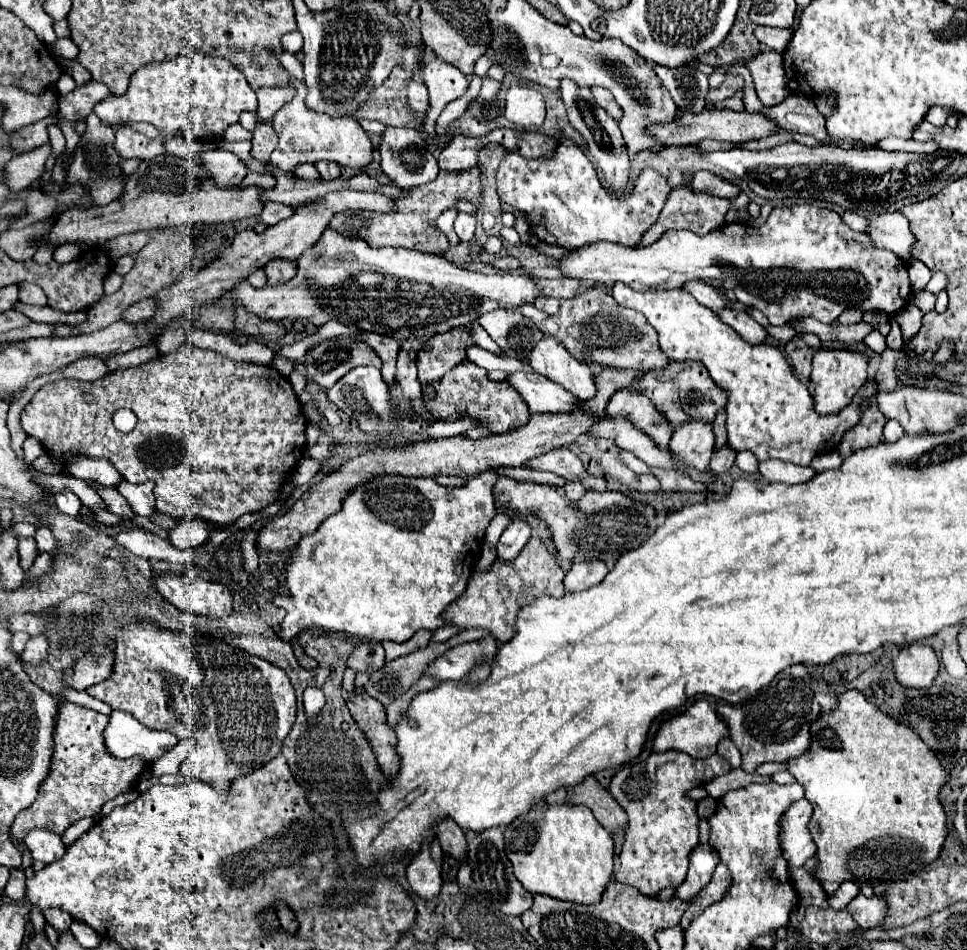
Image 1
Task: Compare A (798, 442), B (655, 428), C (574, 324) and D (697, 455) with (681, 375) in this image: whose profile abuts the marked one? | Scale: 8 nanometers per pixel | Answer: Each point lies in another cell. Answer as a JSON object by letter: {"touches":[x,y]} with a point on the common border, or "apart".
{"A":{"touches":[708,374]},"B":{"touches":[654,406]},"C":{"touches":[657,369]},"D":{"touches":[694,418]}}

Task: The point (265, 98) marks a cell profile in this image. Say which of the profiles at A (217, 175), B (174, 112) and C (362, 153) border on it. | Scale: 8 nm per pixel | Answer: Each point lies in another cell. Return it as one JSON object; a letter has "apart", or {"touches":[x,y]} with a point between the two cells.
{"A":"apart","B":{"touches":[257,101]},"C":{"touches":[287,102]}}

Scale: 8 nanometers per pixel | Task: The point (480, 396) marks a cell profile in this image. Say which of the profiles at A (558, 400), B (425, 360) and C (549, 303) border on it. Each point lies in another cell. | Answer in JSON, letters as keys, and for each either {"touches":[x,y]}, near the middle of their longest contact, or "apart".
{"A":{"touches":[520,394]},"B":{"touches":[447,372]},"C":"apart"}

